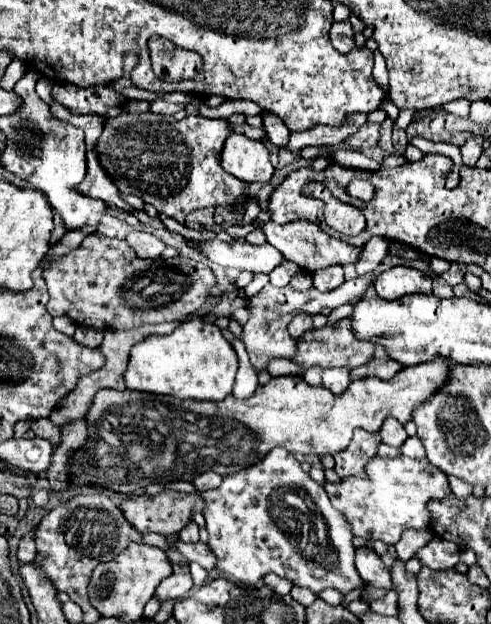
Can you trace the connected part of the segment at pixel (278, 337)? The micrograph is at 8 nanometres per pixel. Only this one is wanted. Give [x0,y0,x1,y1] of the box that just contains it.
[241,273,375,373]

